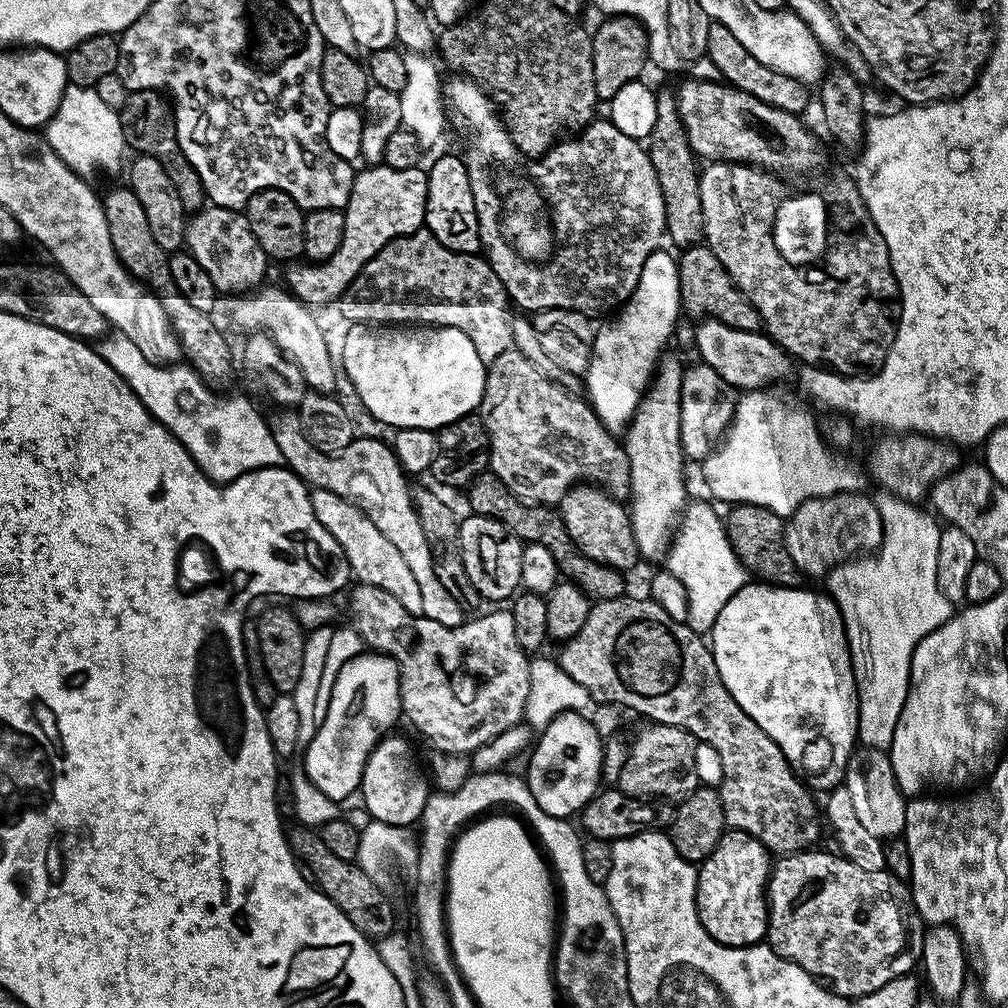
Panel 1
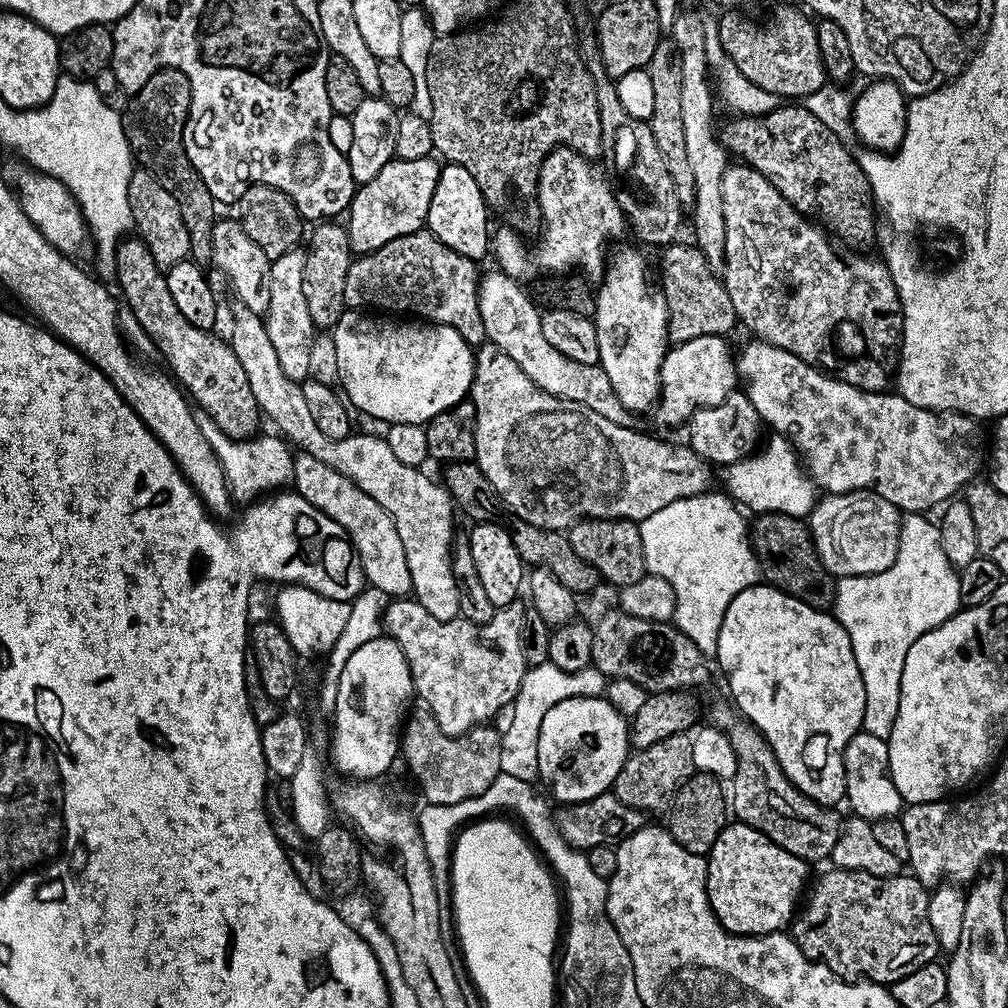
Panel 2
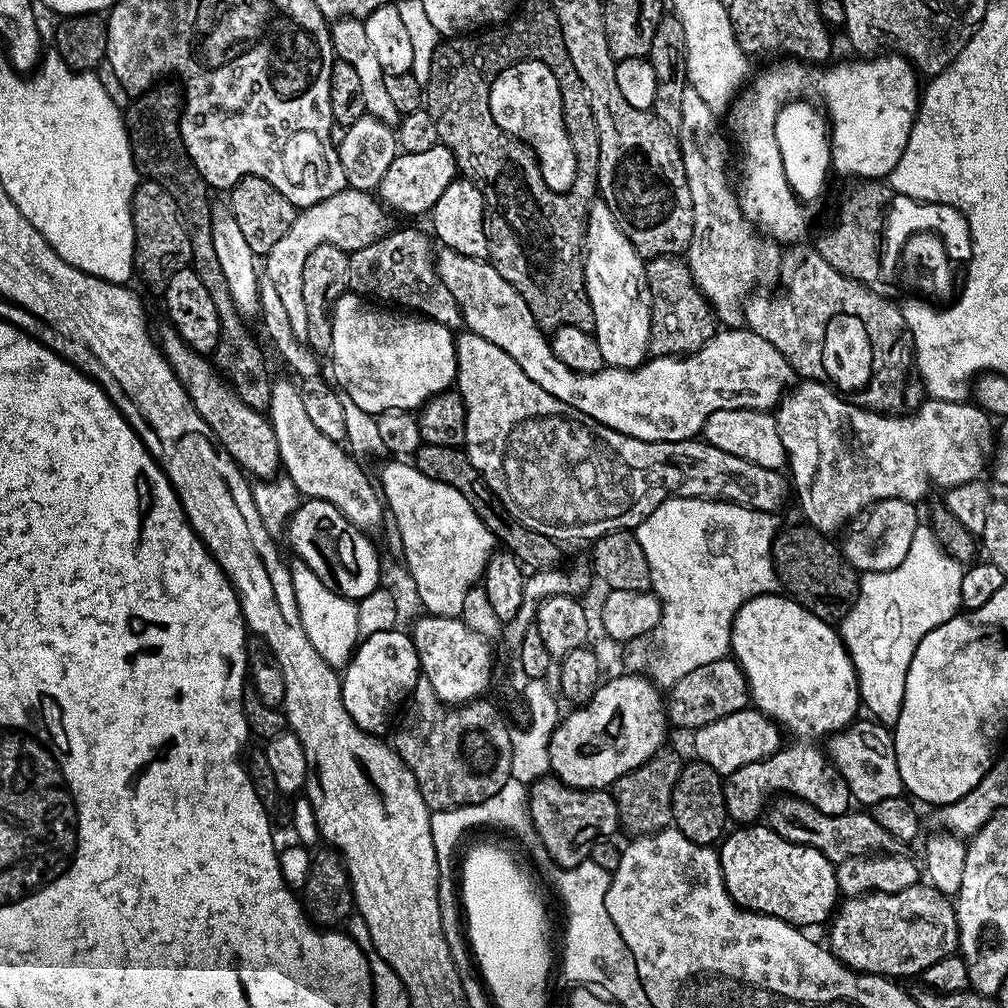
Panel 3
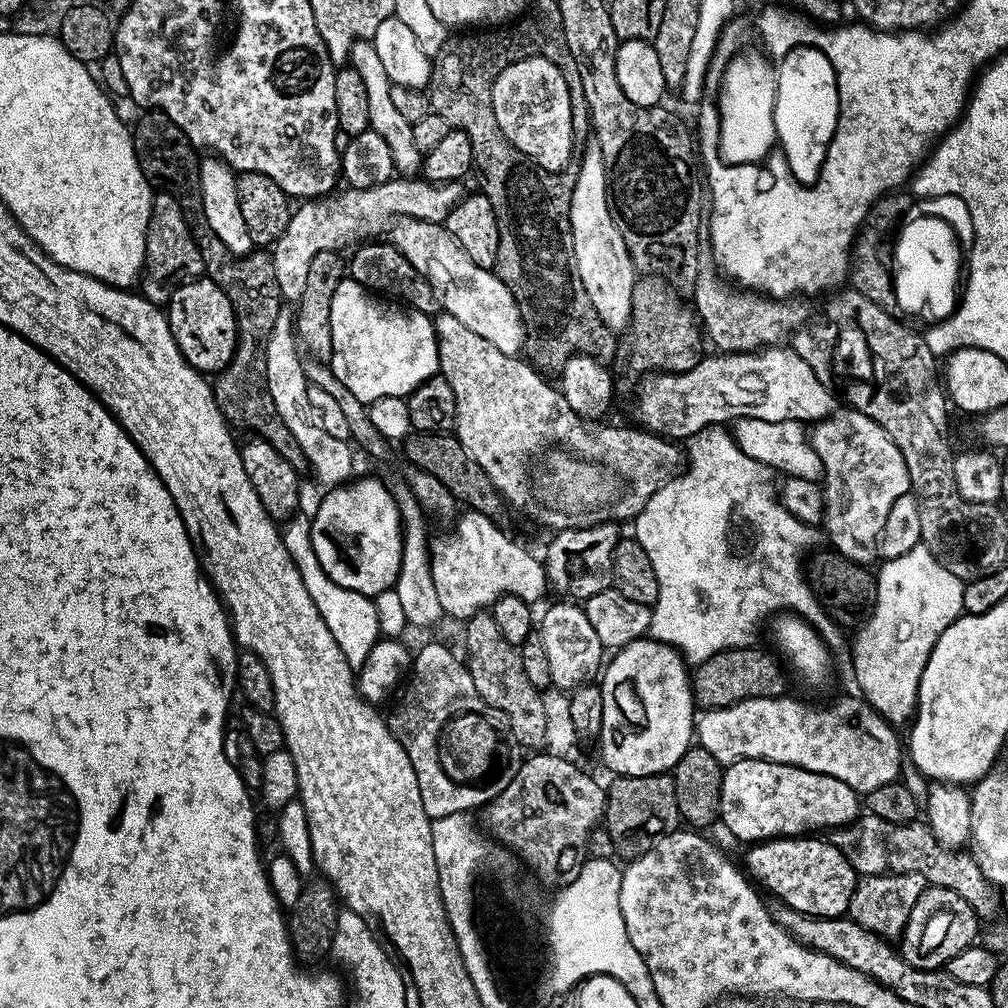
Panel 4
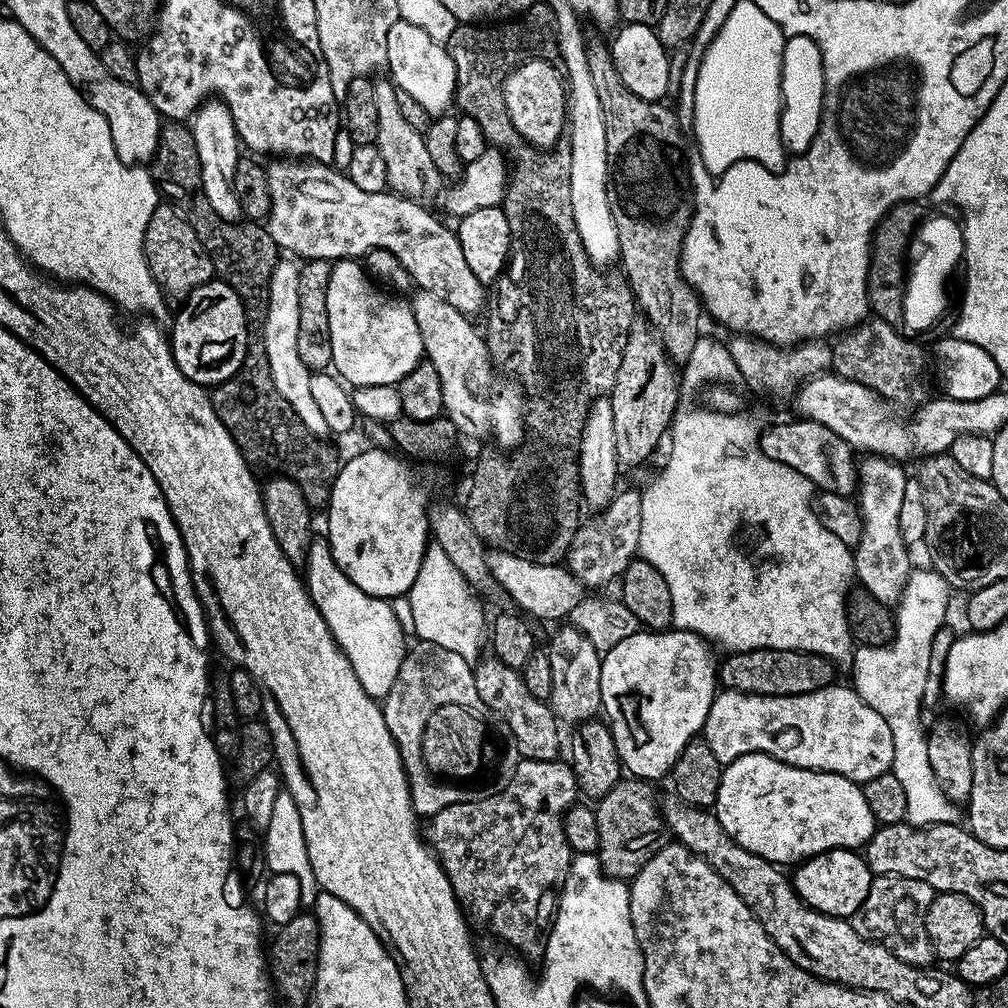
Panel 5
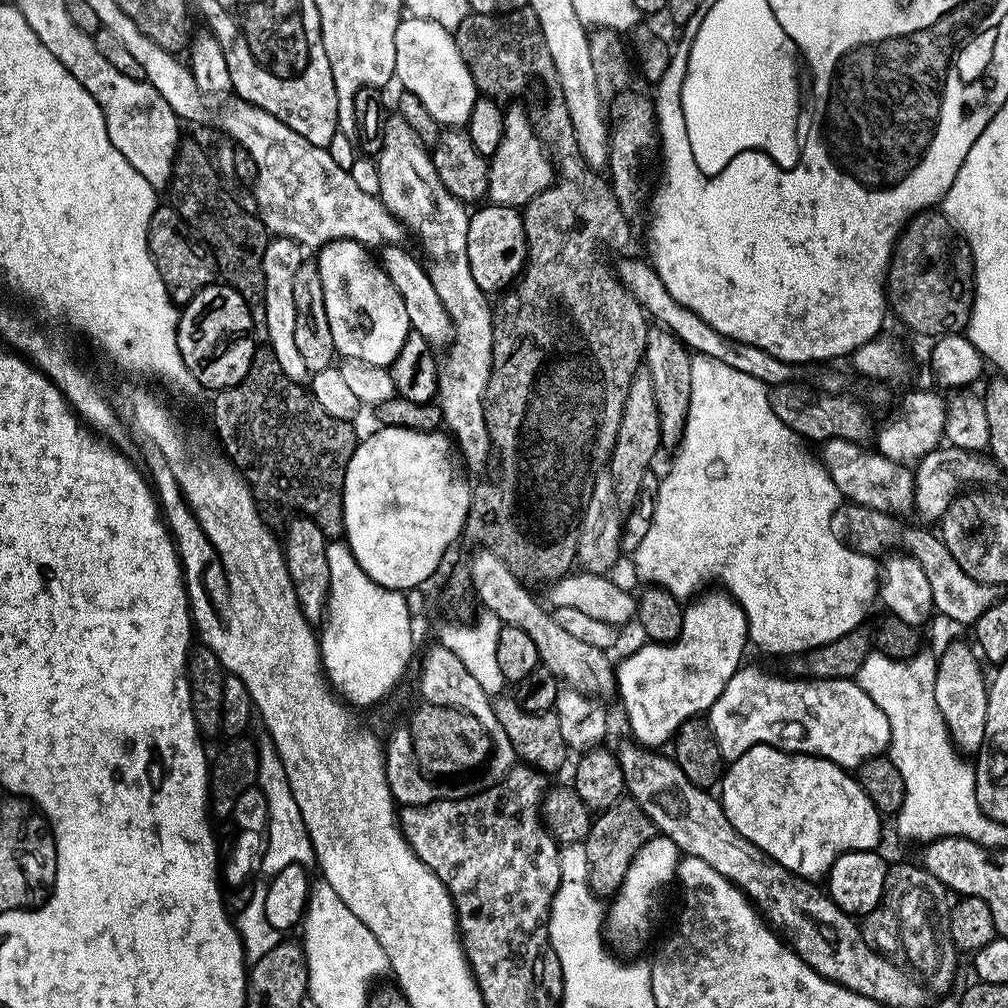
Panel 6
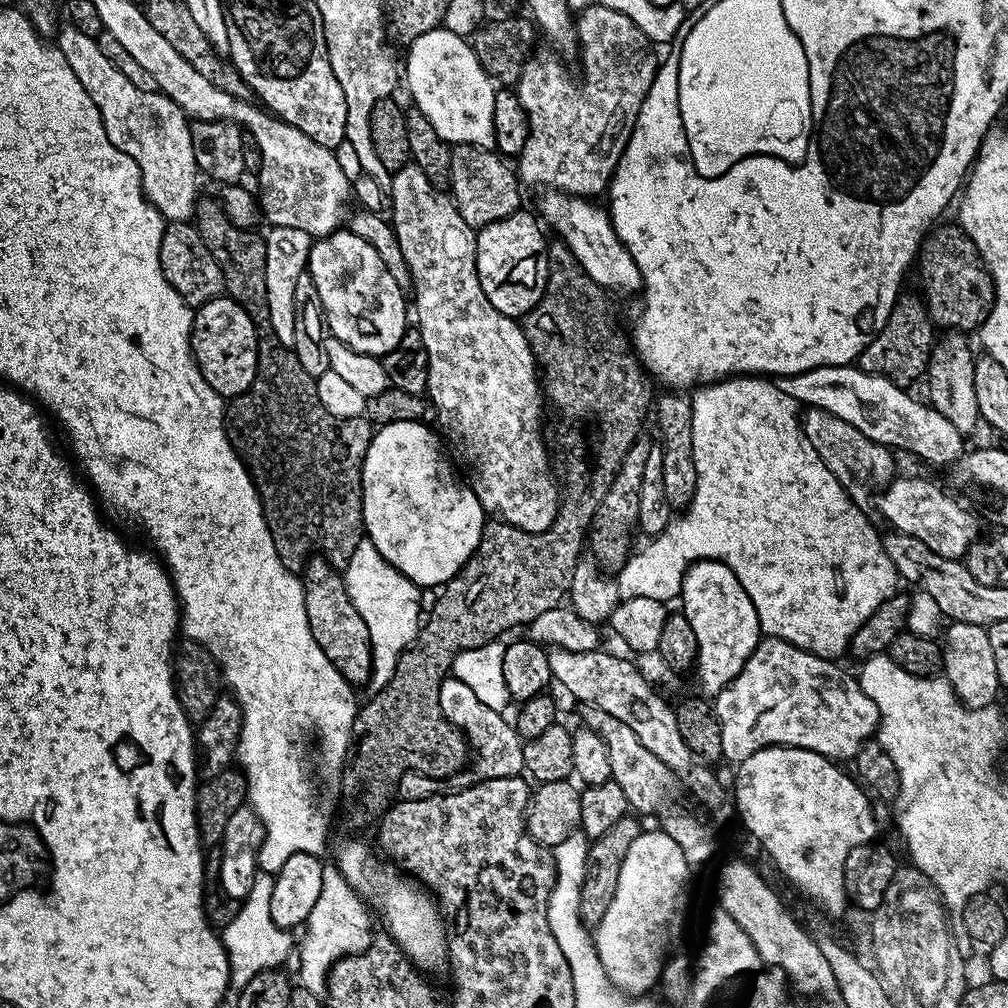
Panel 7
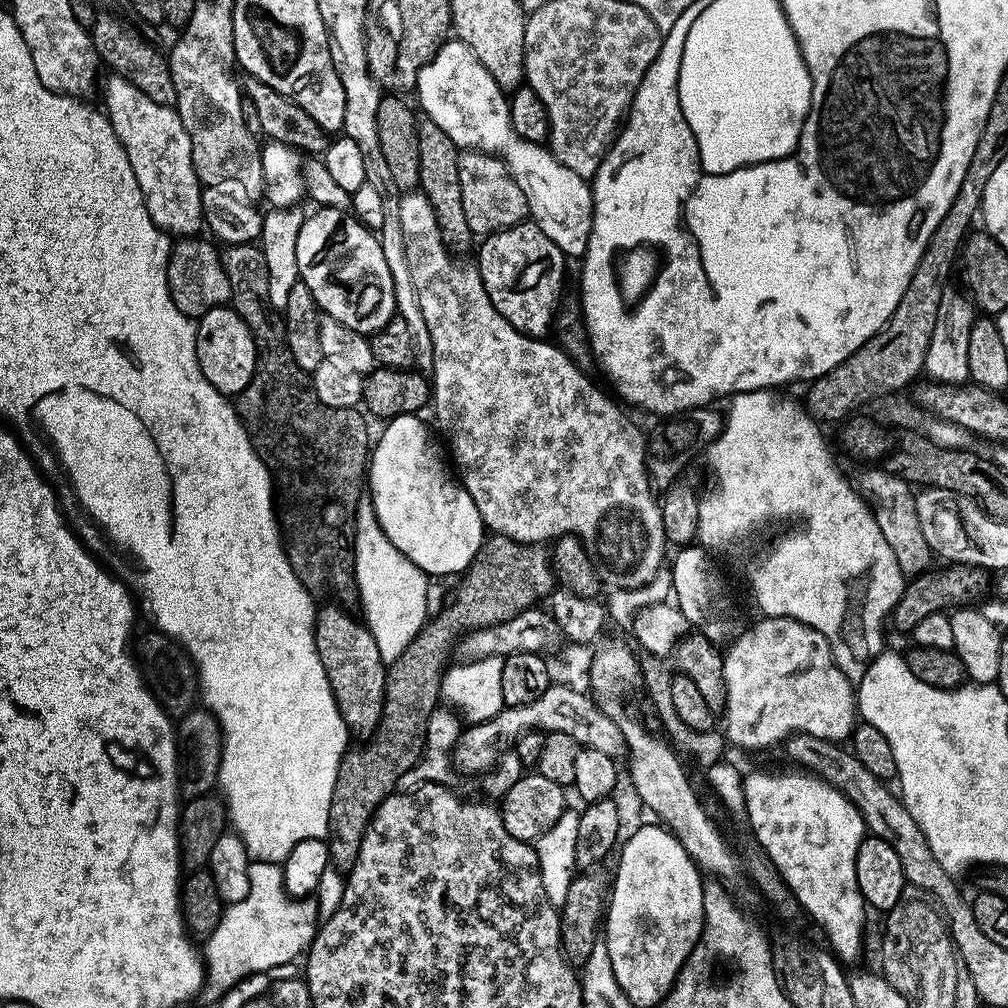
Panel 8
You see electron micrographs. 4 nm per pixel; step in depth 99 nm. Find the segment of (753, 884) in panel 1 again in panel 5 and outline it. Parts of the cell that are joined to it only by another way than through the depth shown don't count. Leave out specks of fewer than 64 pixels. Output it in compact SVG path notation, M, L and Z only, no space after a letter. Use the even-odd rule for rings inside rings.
M835 848L817 856L811 856L793 872L796 873L791 873L792 885L796 888L796 893L810 907L827 916L841 918L852 917L864 905L874 879L874 873L869 870L863 855L850 848Z

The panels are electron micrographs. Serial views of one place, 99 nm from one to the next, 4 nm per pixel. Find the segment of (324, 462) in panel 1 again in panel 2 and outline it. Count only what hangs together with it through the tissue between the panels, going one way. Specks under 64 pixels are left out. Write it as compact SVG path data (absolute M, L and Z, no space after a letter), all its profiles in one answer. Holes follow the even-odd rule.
M233 303L232 324L236 329L230 335L230 343L234 354L238 354L238 362L242 362L242 370L246 370L246 379L250 382L250 390L254 390L254 398L258 402L261 413L272 419L277 433L293 449L305 456L318 458L318 462L326 462L334 470L346 474L350 482L354 482L394 522L398 530L398 538L402 538L402 550L406 550L406 566L410 566L412 592L414 599L434 618L454 620L460 616L460 591L454 582L452 573L452 497L428 476L423 476L420 468L406 466L406 462L398 462L387 439L368 437L361 434L349 434L346 438L335 440L326 438L314 418L310 418L310 405L302 394L300 384L292 381L283 373L278 362L274 345L268 333L268 325L261 316L248 310L244 304Z

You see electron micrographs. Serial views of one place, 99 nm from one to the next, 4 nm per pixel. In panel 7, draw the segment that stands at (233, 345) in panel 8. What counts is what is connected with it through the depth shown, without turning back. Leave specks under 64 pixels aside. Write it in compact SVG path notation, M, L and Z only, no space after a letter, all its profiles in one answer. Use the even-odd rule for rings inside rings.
M225 294L195 309L192 318L192 358L202 378L219 396L231 398L242 394L256 382L258 337L246 310Z

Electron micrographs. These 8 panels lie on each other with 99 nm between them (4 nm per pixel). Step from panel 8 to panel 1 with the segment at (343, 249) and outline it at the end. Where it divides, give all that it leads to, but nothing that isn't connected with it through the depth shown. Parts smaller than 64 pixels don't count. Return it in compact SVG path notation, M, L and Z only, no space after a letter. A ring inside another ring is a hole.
M353 324L346 334L340 362L353 383L354 390L374 418L396 428L431 428L439 430L463 416L473 415L484 397L486 365L478 358L474 342L462 330L435 326L373 326Z

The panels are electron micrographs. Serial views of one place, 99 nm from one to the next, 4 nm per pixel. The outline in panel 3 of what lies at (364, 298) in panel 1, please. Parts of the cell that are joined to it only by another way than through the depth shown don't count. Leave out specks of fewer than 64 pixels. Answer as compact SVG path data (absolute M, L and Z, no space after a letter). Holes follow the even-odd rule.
M400 228L397 232L395 229L389 231L387 236L370 242L370 246L362 246L362 250L351 253L348 257L348 286L357 296L384 306L399 306L409 313L419 314L456 330L462 324L460 307L454 294L446 290L446 282L442 282L440 271L436 269L434 248L432 252L433 241L425 232L416 228Z

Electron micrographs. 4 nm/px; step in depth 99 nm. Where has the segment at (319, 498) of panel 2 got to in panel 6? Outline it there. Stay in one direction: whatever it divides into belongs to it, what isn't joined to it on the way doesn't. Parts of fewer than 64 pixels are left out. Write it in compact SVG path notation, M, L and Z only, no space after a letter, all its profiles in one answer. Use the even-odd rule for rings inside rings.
M277 236L269 239L266 246L266 258L262 258L262 274L266 274L266 290L264 305L266 306L266 326L263 331L268 335L267 347L271 348L278 366L282 366L282 374L295 384L303 385L310 373L302 354L298 354L298 346L294 343L294 278L298 266L306 259L306 252L301 244L288 237Z

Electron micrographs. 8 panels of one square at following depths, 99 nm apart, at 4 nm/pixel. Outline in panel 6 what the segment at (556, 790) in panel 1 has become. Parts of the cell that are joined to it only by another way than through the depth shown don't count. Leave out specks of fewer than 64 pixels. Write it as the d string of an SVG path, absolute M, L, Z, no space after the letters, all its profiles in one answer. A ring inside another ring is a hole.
M714 588L700 597L697 597L686 609L683 616L683 626L680 631L680 636L671 644L654 644L651 642L644 643L645 645L636 649L632 654L628 655L622 662L618 662L616 666L616 685L617 695L620 698L624 712L628 718L628 724L634 734L633 739L643 747L660 748L664 742L668 743L675 737L677 729L681 727L686 721L695 719L704 713L707 713L717 701L719 694L726 688L727 682L734 676L737 670L743 665L744 652L746 646L749 647L750 641L748 638L748 619L745 612L742 610L739 603L737 603L732 596L729 596L727 591Z

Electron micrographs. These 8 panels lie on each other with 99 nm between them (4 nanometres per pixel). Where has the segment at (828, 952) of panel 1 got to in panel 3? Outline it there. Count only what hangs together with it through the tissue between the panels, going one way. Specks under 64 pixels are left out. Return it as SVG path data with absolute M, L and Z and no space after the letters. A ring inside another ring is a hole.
M927 882L916 883L900 893L868 892L847 897L831 917L831 924L826 944L832 955L852 971L867 972L870 976L919 977L930 966L934 966L934 962L953 955L960 942L960 927L953 901Z

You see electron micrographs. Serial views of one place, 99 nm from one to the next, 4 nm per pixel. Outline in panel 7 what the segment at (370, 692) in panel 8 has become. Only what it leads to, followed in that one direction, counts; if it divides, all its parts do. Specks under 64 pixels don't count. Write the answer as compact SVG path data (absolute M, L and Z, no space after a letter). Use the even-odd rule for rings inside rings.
M316 554L305 563L302 579L306 618L310 622L310 634L314 634L314 642L322 646L322 654L326 654L326 658L343 674L349 685L367 685L372 679L370 630L366 622L362 622L362 614L358 614L350 598L343 575L323 556Z

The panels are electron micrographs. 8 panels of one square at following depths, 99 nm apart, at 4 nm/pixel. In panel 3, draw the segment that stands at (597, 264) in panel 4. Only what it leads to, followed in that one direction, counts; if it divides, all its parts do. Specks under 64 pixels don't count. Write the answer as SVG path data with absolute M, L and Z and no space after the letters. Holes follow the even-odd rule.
M597 198L588 207L588 221L584 223L584 281L592 307L592 328L602 350L602 358L609 368L639 368L649 355L648 339L652 321L652 299L644 273L645 257L636 253L636 247L622 234L622 226L614 218L610 206Z

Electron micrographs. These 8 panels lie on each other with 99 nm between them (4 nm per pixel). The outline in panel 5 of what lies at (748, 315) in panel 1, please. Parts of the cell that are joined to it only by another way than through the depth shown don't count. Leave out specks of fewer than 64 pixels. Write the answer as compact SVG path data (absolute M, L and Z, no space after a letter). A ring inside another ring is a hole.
M644 322L633 323L630 334L626 338L626 350L622 350L622 366L618 366L618 378L614 378L614 386L610 393L612 401L612 409L614 410L614 442L616 443L616 453L623 467L632 468L635 464L640 464L643 460L648 460L652 456L652 451L660 444L660 439L665 439L666 433L671 429L672 421L678 411L676 403L680 400L680 392L682 393L682 376L678 371L677 365L669 358L668 352L664 348L664 343L660 341L659 336L652 331L651 327Z

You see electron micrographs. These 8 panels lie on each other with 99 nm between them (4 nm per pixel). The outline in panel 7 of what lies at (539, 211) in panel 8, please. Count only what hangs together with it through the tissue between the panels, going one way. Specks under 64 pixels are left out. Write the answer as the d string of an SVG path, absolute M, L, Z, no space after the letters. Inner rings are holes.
M441 26L413 40L406 52L411 103L430 118L430 126L434 126L450 146L473 144L491 149L494 144L494 98L498 88L478 62L471 43ZM548 190L543 195L540 200L540 212L538 211L539 219L560 235L557 237L568 247L570 254L574 254L578 266L586 270L586 274L599 288L612 294L639 293L643 289L644 279L638 270L638 262L634 262L628 247L618 238L612 225L612 217L601 205L599 208L591 199L572 196L568 192Z

